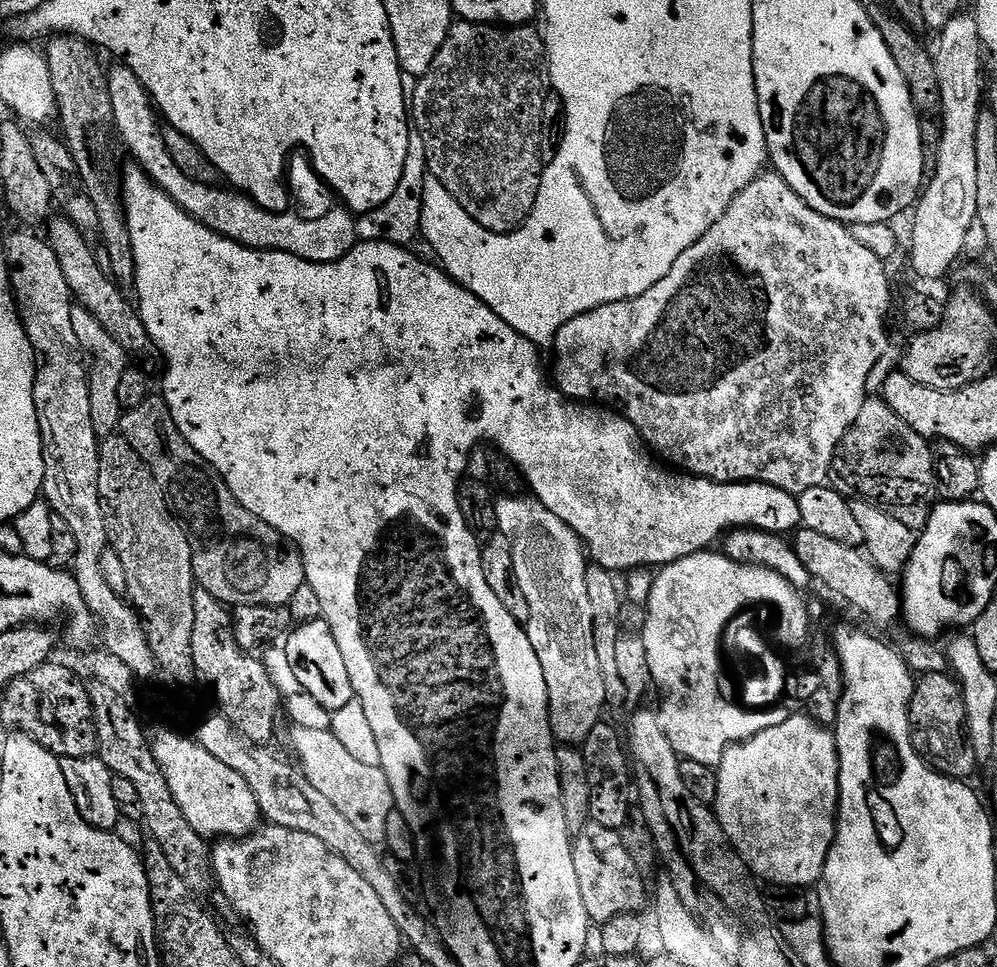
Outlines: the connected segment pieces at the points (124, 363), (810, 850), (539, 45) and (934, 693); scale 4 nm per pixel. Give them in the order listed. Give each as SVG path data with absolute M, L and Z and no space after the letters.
M73 307L70 322L74 325L74 334L78 334L80 348L86 353L86 363L88 366L88 385L90 386L90 419L94 422L96 435L103 438L117 435L120 426L122 409L118 402L118 386L122 379L122 374L130 367L130 357L128 353L110 338L106 326L94 318L85 308Z
M789 715L786 722L770 726L724 751L716 772L716 819L720 821L725 841L761 881L769 880L769 885L781 888L805 890L811 889L811 884L819 885L830 846L836 841L839 810L840 754L836 733L812 716Z
M457 19L446 29L442 50L438 50L434 54L434 62L430 62L430 70L426 70L426 74L422 74L417 79L413 102L410 105L411 123L421 135L423 145L426 148L428 175L438 182L442 182L442 186L446 186L446 190L450 190L450 194L454 194L454 198L458 198L458 206L462 206L462 210L466 210L466 214L470 214L470 218L474 218L474 222L478 222L478 226L503 236L516 231L523 224L524 219L534 210L534 202L538 198L542 175L542 153L540 150L542 106L550 91L547 58L544 37L537 29L535 32L532 26L501 26L497 23L475 24L469 20Z
M948 672L926 673L916 680L910 722L913 744L944 775L968 778L972 771L977 771L976 755L966 722L964 695L960 693L959 683Z

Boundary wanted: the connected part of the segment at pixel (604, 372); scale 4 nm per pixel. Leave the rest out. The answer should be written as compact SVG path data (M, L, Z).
M765 170L738 193L734 202L730 202L726 214L722 214L722 218L718 218L718 222L714 222L714 226L710 226L710 230L706 230L706 234L702 234L702 238L698 238L698 242L694 242L694 246L674 262L674 266L670 266L670 274L666 274L658 286L650 286L646 294L633 300L603 304L593 312L578 314L578 318L566 322L566 326L558 330L554 341L554 383L569 400L595 402L619 412L640 431L644 443L661 461L681 473L701 476L719 484L773 484L793 494L827 485L836 447L850 426L854 426L858 410L862 410L865 400L869 399L868 379L880 355L888 348L892 284L884 268L887 268L885 261L880 260L878 254L866 250L866 246L861 246L854 239L849 225L818 214L818 210L806 206L806 202L790 190L775 170Z

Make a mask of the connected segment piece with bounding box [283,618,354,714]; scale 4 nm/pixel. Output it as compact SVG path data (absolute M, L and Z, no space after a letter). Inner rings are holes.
M321 618L293 627L287 640L283 645L286 657L290 660L298 681L310 690L319 706L333 714L352 700L354 693L350 674L346 671L346 661L342 659L342 650L338 650L338 642L334 642L334 634L326 621Z

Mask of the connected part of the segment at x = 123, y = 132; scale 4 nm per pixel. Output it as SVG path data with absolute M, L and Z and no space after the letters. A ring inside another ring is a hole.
M123 66L107 73L108 93L112 107L112 124L115 135L128 147L135 163L151 178L152 183L159 186L180 209L190 214L198 222L202 222L210 230L222 234L227 240L245 244L248 248L259 248L266 252L289 252L303 260L313 260L316 264L329 264L337 258L345 256L358 242L356 234L357 217L338 199L335 192L324 196L329 187L323 184L320 188L320 220L332 220L332 228L324 232L324 228L312 228L312 216L304 216L294 206L287 212L268 212L259 208L249 196L231 187L199 184L194 178L186 178L178 166L170 158L164 145L161 129L156 129L158 112L154 107L151 96L138 82L134 70Z

